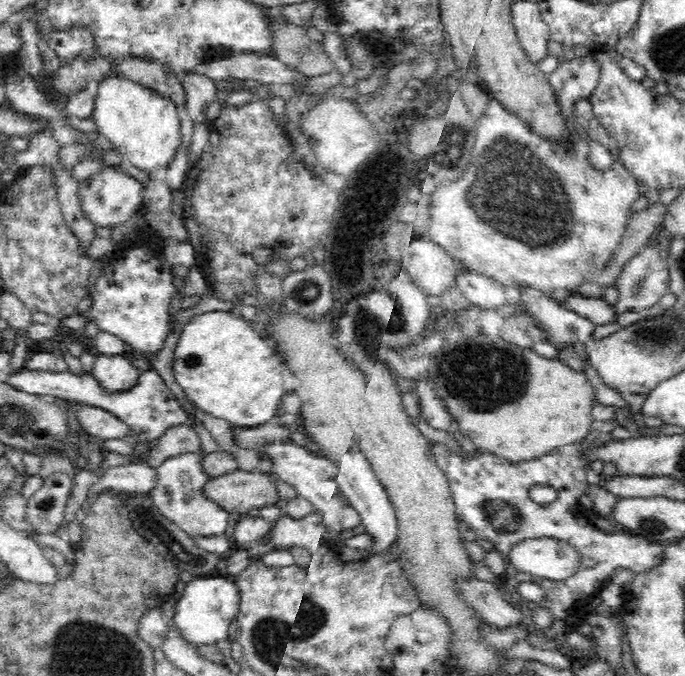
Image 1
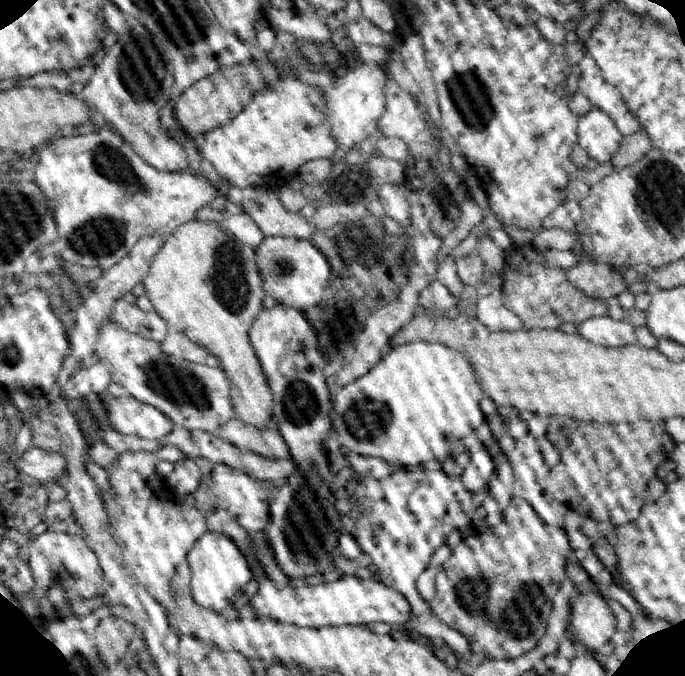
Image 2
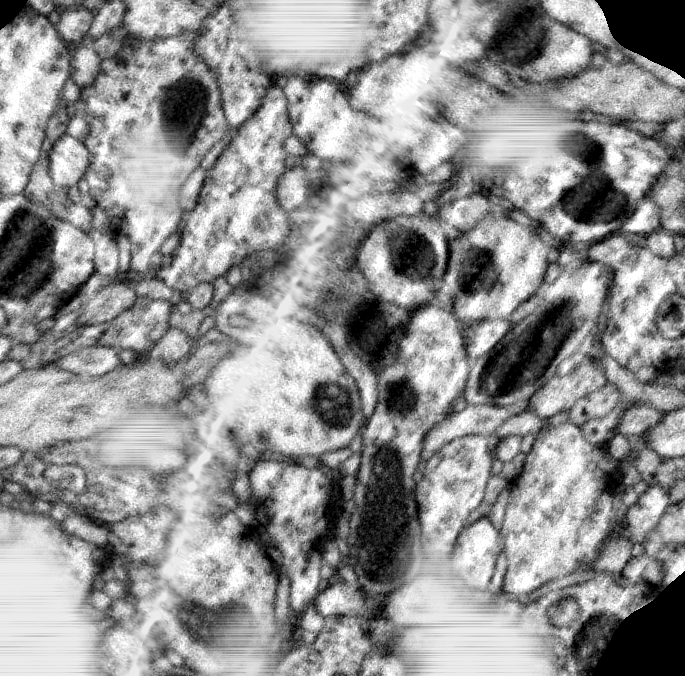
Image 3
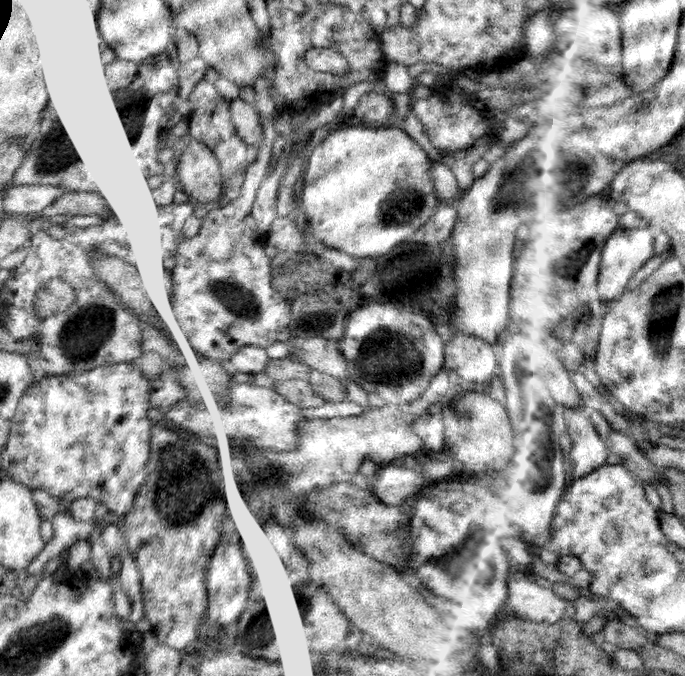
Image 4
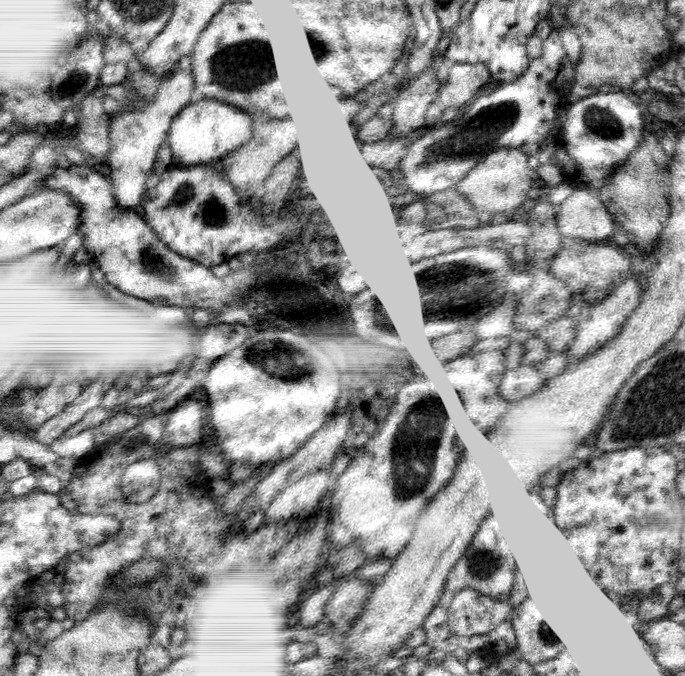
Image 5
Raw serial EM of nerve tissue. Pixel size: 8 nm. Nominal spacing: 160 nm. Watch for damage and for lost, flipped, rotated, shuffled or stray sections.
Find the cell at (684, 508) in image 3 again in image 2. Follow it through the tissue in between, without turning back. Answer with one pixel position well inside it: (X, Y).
(6, 567)

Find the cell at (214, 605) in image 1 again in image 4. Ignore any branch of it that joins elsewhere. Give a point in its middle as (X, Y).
(626, 252)

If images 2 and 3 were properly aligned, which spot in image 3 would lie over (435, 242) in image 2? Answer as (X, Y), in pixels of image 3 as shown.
(235, 252)

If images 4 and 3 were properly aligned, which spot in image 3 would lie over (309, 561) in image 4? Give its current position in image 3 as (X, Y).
(489, 63)

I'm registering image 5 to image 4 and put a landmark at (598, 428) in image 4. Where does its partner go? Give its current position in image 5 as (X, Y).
(420, 85)

